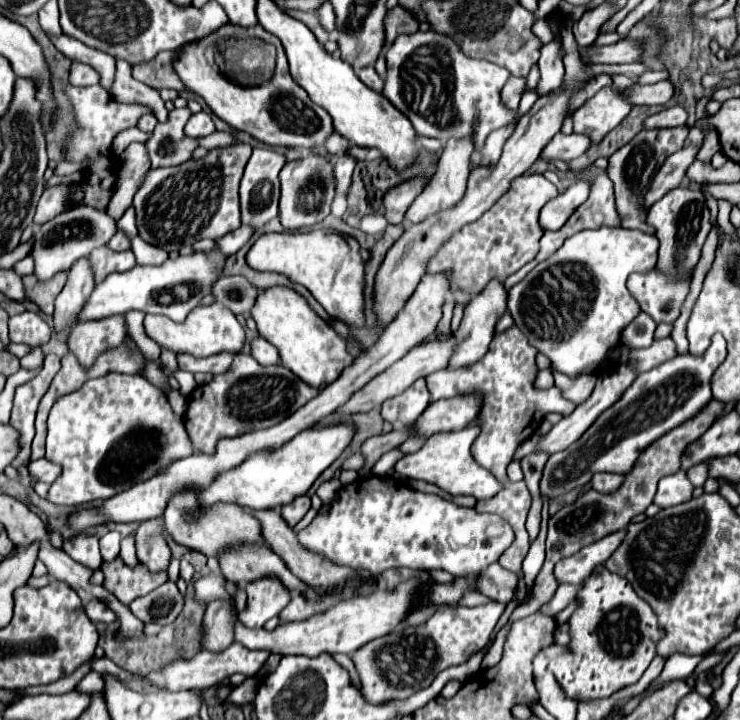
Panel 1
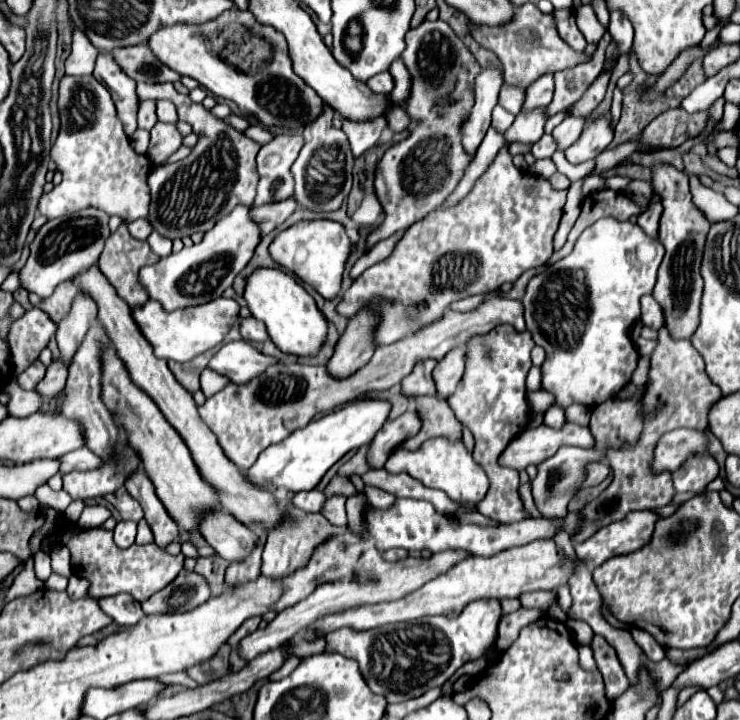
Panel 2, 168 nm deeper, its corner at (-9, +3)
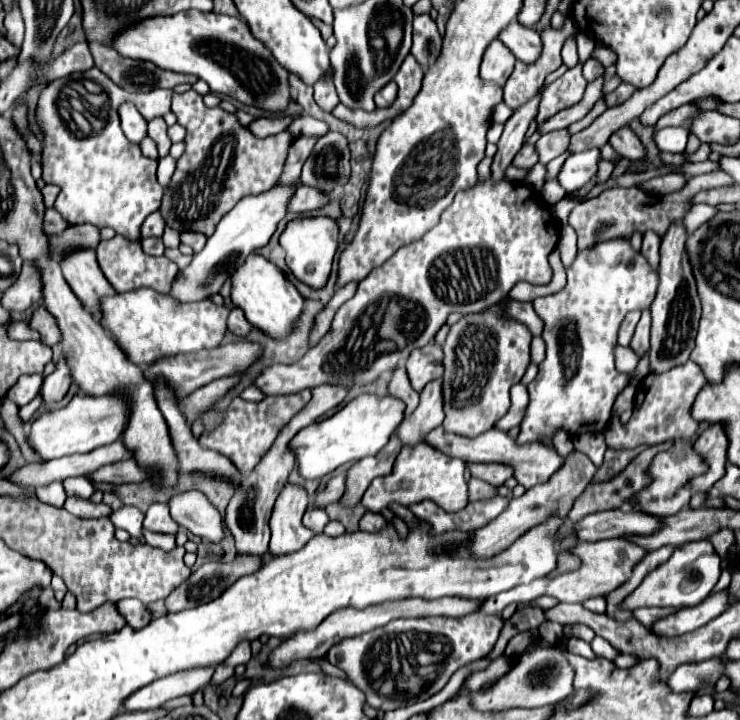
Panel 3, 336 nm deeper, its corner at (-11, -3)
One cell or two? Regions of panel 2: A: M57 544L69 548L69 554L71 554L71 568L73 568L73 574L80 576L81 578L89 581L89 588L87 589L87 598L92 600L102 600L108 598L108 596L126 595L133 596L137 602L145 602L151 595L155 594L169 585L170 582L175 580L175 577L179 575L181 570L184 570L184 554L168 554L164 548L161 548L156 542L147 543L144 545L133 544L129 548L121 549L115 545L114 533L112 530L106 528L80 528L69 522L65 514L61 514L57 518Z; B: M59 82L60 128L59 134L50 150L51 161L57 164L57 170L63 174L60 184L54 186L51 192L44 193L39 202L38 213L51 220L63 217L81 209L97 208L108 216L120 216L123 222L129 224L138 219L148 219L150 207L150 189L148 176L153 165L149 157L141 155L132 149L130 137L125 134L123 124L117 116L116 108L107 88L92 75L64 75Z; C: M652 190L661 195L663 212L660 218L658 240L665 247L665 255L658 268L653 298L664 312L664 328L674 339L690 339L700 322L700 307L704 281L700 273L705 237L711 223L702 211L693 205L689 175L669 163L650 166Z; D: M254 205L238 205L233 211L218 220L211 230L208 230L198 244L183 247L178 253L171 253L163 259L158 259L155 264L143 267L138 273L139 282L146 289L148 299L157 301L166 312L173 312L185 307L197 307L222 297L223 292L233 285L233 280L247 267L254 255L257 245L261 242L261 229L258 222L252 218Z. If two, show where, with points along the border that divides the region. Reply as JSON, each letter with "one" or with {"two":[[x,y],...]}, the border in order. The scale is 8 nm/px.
{"A":"one","B":"one","C":"one","D":"one"}

